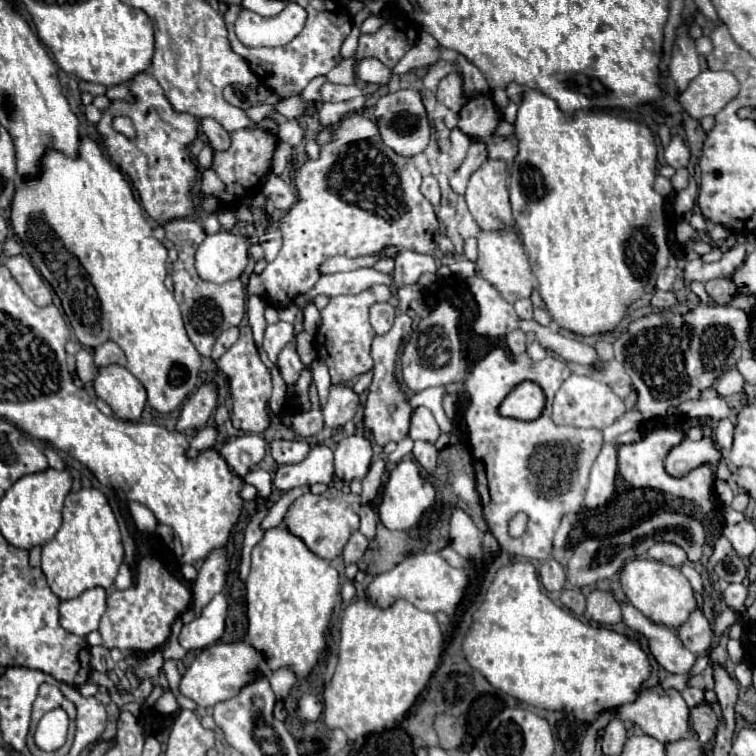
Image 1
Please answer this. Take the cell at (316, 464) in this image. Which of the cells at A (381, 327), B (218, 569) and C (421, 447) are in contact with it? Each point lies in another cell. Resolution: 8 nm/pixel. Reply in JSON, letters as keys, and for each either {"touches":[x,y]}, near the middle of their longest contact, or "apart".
{"A":"apart","B":"apart","C":"apart"}

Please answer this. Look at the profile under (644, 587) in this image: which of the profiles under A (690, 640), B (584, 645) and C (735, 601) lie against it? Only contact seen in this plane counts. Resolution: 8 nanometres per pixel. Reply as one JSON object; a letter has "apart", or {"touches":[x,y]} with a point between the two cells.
{"A":{"touches":[686,618]},"B":"apart","C":"apart"}

